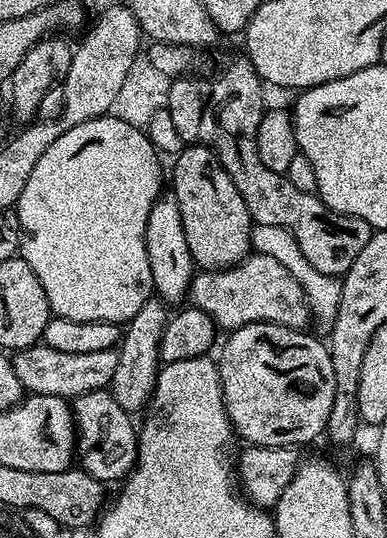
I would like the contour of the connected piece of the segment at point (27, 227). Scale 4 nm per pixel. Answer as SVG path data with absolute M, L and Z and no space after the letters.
M115 114L98 116L96 120L81 122L81 126L73 126L73 130L65 130L45 154L41 154L37 166L33 166L33 174L29 174L29 182L25 182L25 190L21 190L21 198L17 205L19 224L23 227L21 259L31 264L37 274L41 286L45 286L45 298L49 298L49 306L54 315L69 318L77 322L113 322L122 325L133 318L142 304L153 296L149 258L146 257L146 223L154 202L161 195L159 187L165 184L165 172L159 169L160 153L142 127L135 127L129 122L121 121Z

